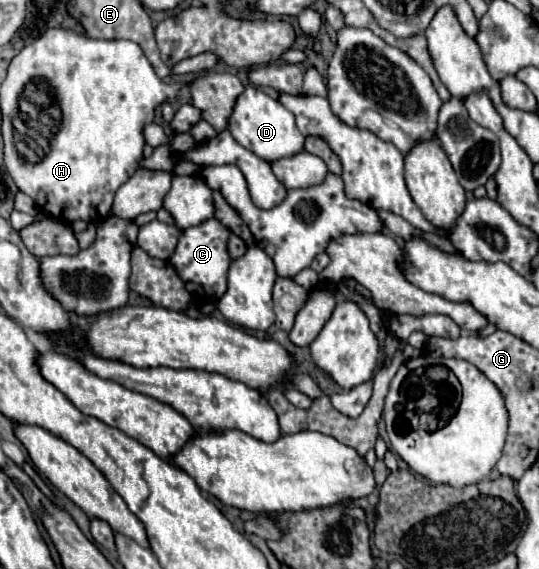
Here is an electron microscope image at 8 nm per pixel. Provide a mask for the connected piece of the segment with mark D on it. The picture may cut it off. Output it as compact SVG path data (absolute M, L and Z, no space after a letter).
M248 86L244 94L238 96L238 102L234 106L234 114L230 116L228 130L236 138L240 146L254 152L258 158L266 162L276 162L280 158L288 158L294 154L300 154L304 150L304 136L296 128L296 118L290 110L286 110L278 100L264 94L262 90L256 90Z

